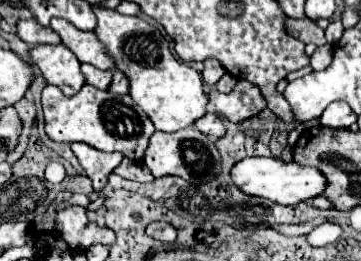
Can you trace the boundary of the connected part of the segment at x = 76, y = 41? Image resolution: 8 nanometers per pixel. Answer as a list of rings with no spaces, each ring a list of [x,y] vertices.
[[[63,18],[51,20],[49,26],[59,34],[61,42],[79,58],[79,62],[93,64],[95,68],[101,68],[101,70],[115,68],[115,62],[107,54],[107,48],[103,48],[103,44],[99,42],[99,38],[93,36],[93,32],[77,30],[71,22]]]

